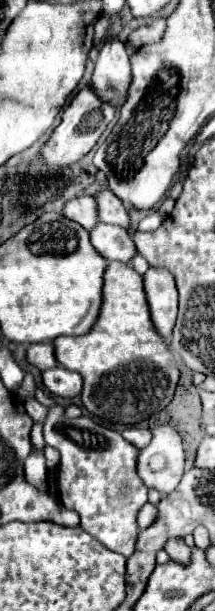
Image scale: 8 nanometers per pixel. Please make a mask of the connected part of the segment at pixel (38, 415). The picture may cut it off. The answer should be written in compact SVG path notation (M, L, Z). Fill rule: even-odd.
M36 398L26 400L26 402L24 402L24 408L26 408L28 416L30 416L34 422L38 422L38 424L42 424L42 422L46 420L46 416L48 416L48 408L42 406L40 402L36 402Z

